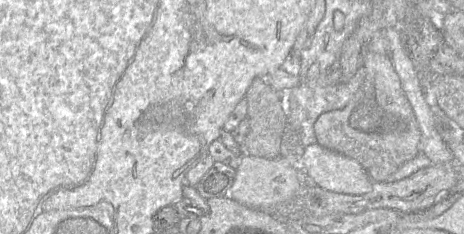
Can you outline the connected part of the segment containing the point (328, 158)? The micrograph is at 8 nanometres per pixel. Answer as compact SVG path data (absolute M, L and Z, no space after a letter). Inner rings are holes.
M318 143L305 147L302 163L313 183L335 193L363 194L369 192L374 183L356 160Z

